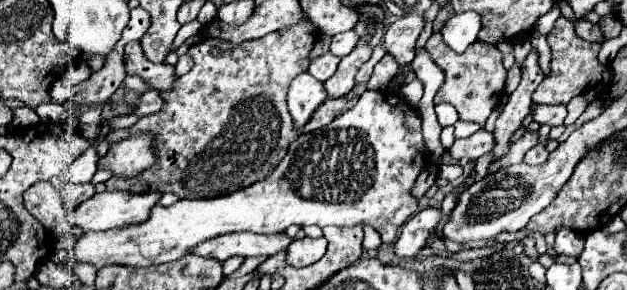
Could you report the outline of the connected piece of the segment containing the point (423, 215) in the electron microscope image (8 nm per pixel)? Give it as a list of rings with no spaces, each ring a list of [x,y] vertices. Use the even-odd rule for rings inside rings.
[[[426,207],[422,211],[418,211],[416,215],[412,215],[404,223],[400,237],[394,243],[396,255],[398,257],[412,257],[412,255],[416,255],[424,247],[424,243],[426,243],[428,235],[432,233],[432,229],[438,227],[440,217],[442,217],[442,211],[434,209],[434,207]]]

